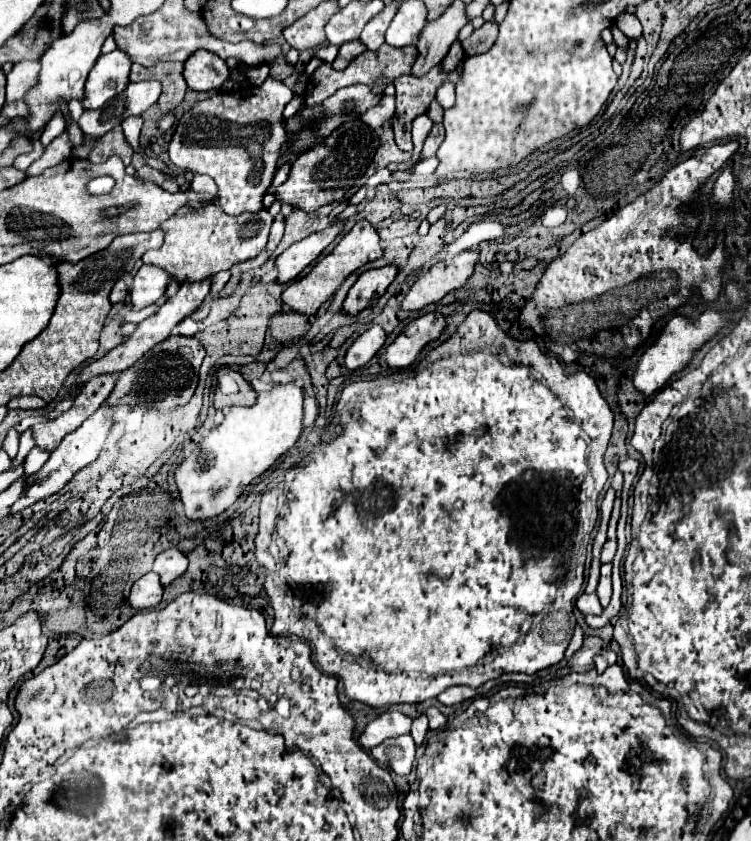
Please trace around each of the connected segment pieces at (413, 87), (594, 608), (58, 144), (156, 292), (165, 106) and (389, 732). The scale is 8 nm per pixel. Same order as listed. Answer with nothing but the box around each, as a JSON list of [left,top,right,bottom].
[[393,65,461,153],[575,593,603,615],[27,131,71,177],[131,265,169,311],[131,61,187,113],[359,711,413,749]]

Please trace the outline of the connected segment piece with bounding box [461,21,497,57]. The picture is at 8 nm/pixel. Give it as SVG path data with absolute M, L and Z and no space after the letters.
M483 23L483 27L479 27L477 31L471 33L471 37L467 37L461 45L465 55L477 55L477 53L485 53L491 49L493 41L497 39L497 23Z

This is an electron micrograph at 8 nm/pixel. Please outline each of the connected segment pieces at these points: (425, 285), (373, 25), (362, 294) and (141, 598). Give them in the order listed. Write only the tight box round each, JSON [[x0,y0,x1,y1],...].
[[399,251,479,311],[361,1,401,49],[341,265,397,317],[129,571,163,611]]

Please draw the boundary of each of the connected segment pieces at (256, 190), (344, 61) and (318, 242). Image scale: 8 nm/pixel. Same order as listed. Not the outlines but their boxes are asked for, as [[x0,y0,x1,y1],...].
[[169,77,293,215],[331,41,365,69],[275,223,343,283]]

